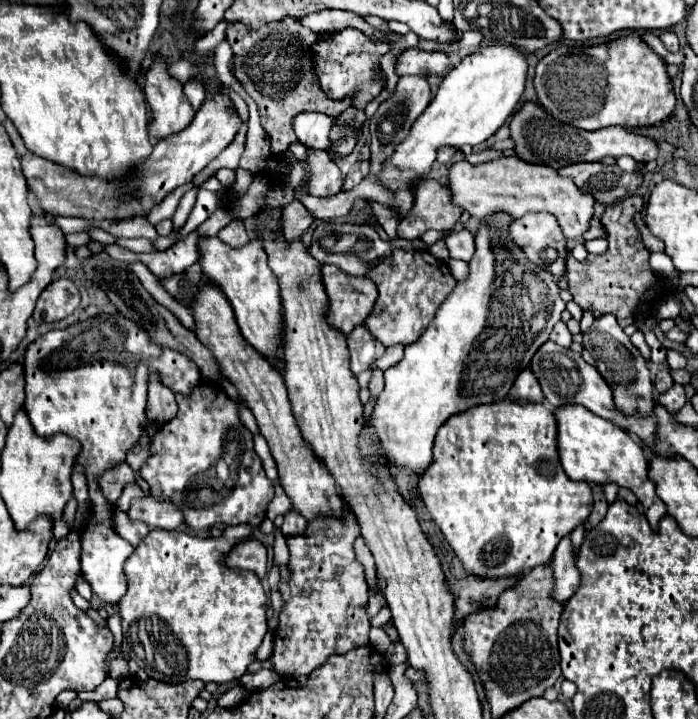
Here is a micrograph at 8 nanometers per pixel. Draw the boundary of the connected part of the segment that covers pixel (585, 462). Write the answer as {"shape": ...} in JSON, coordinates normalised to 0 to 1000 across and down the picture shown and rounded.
{"shape":[[[802,563],[794,572],[799,588],[799,633],[808,658],[819,669],[840,669],[840,672],[860,672],[868,675],[874,669],[885,672],[888,677],[900,677],[914,697],[923,702],[926,722],[940,736],[940,727],[948,716],[954,716],[954,702],[943,688],[937,688],[937,672],[923,658],[923,627],[914,616],[903,611],[903,605],[862,580],[854,580],[848,572],[831,563]]]}

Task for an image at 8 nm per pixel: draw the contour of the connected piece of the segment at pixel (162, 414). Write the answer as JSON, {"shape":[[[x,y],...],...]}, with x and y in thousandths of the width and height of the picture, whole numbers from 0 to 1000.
{"shape":[[[215,519],[212,530],[212,591],[221,586],[238,588],[246,577],[252,577],[255,563],[246,541],[241,541],[226,519]]]}

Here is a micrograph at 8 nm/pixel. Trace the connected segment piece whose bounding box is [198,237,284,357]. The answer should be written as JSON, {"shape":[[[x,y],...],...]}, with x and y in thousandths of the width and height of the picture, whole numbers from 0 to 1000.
{"shape":[[[287,330],[284,338],[284,366],[289,371],[292,391],[309,396],[324,416],[330,419],[338,449],[344,455],[344,463],[350,471],[372,488],[378,497],[390,497],[404,474],[395,474],[395,469],[404,469],[404,424],[401,424],[401,408],[398,408],[398,391],[390,374],[384,371],[384,357],[378,352],[378,332],[370,330],[361,332],[350,344],[330,344],[312,330]]]}

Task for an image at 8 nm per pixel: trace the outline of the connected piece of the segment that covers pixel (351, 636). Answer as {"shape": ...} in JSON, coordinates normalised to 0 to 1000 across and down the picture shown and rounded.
{"shape":[[[499,716],[499,725],[444,725],[436,744],[413,750],[418,808],[413,814],[401,811],[410,841],[398,858],[401,866],[393,878],[393,905],[387,914],[398,939],[421,944],[444,939],[473,911],[493,911],[501,903],[527,897],[527,814],[521,789],[504,761],[513,744],[510,719]]]}

